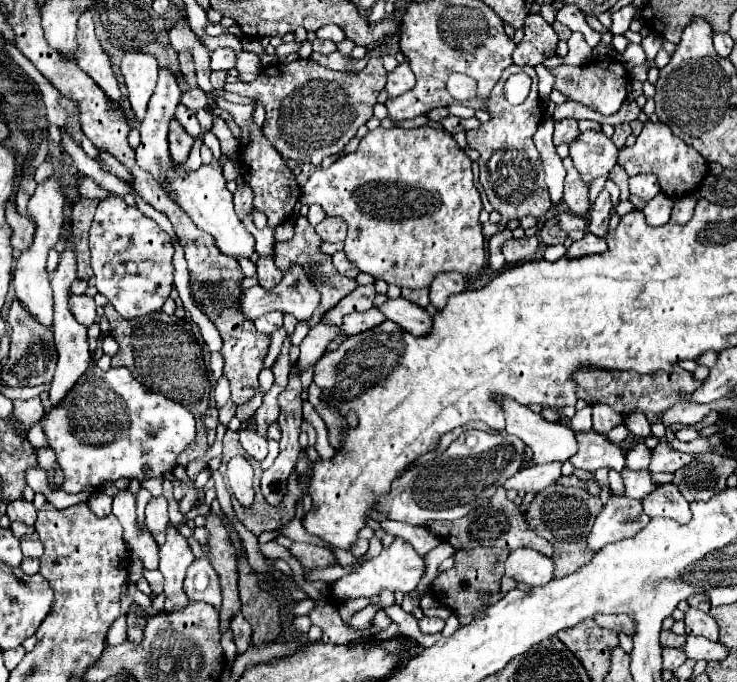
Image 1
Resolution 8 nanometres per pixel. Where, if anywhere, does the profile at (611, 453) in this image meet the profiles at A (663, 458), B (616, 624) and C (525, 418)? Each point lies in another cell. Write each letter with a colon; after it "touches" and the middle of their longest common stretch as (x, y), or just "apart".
A: apart
B: apart
C: touches (577, 446)

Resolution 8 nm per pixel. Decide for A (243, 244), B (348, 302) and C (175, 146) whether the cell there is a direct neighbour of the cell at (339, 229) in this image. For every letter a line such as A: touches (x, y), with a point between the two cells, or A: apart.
A: apart
B: apart
C: apart

